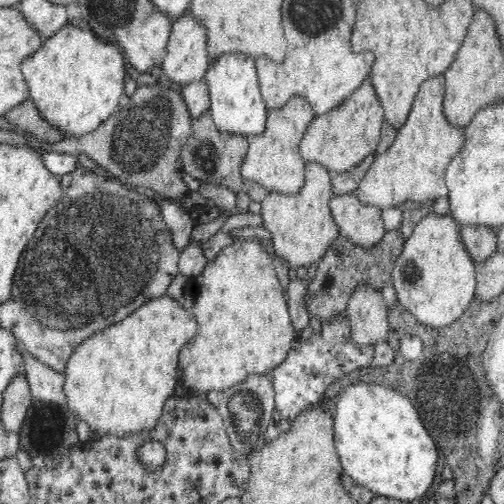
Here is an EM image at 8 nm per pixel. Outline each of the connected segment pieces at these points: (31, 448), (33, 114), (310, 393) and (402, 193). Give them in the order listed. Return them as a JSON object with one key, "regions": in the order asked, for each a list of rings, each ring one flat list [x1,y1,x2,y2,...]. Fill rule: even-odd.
{"regions":[[[33,400,28,408,28,412,26,412,26,418,22,422,22,428,20,428,19,432,18,452,15,453,22,472,25,474,34,467,32,463,33,457,42,456,44,459,53,460,60,459,63,455,67,456,71,445,80,443,77,424,78,419,68,408,67,403,57,405,56,403]],[[26,99,20,106,12,108,5,114,6,122,20,128,22,133,30,133,34,139,43,140,48,143,55,143,67,139,67,132,61,132,56,125,46,121,34,101]],[[344,314,334,318,332,324,324,324,320,336,314,336,310,342,298,344,289,352,285,360,277,365,270,374,275,392,273,422,280,420,293,421,303,413,312,411,323,399,324,390,342,376,357,372,362,368,392,368,398,360,395,350,387,341,374,342,372,346,361,346,353,336,350,320]],[[442,74,432,76,417,89,416,98,405,123,398,129,395,142,382,154,376,155,368,172,364,174,354,192,361,201,370,205,384,208,398,208,404,202,432,202,438,198,446,198,448,194,445,170,450,161,456,156,466,140,464,127,454,125,447,119,443,111,443,98,445,95,445,77]]]}

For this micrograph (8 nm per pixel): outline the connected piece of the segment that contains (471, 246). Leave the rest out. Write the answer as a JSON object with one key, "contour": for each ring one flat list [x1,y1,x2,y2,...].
{"contour":[[463,226,461,235,475,263,490,258,497,250,496,230,489,226]]}

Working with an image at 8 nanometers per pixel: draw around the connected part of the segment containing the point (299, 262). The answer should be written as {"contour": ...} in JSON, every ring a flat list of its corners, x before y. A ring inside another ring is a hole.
{"contour":[[306,161,304,184,296,193,264,192,260,198,263,226,271,234,268,247,288,262,292,274,300,266,318,264,328,244,339,235,329,207,333,196,331,177,332,174,319,161]]}

